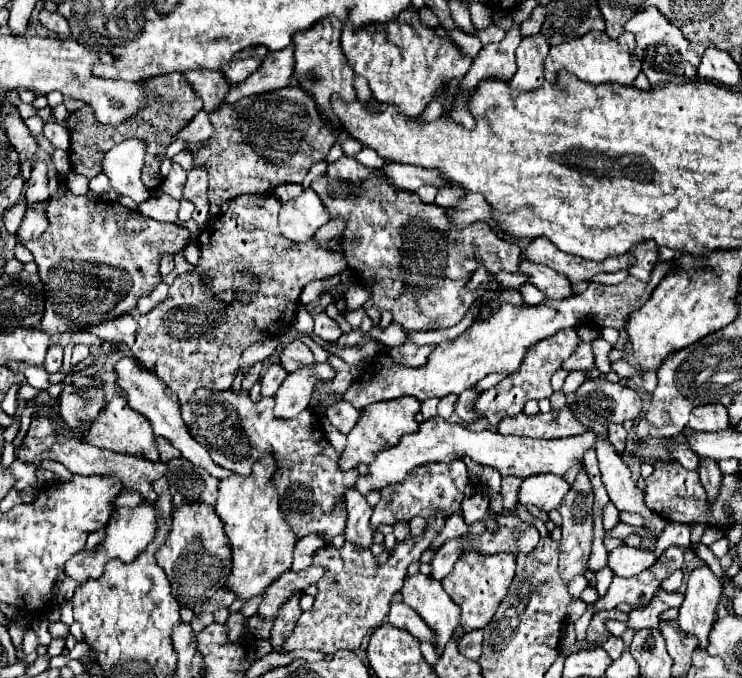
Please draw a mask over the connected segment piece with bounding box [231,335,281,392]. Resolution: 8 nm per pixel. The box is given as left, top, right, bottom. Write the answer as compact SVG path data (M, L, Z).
M281 335L275 336L275 338L268 338L263 342L257 342L244 350L240 360L239 370L237 371L237 378L235 378L231 387L233 388L233 392L235 392L235 390L239 392L243 380L243 376L241 375L246 367L252 366L257 362L263 362L269 358L268 356L273 355L280 336Z

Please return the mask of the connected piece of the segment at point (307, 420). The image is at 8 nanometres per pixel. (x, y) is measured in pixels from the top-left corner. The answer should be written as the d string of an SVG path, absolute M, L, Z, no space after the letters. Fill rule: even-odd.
M199 388L191 400L181 406L181 414L193 438L209 448L213 462L239 476L249 476L253 464L261 456L269 454L277 460L277 472L271 480L279 492L279 508L297 540L319 534L325 538L325 544L331 544L331 540L345 530L345 492L355 486L359 470L339 468L341 456L327 442L323 426L313 410L307 408L295 418L281 420L273 416L273 398L251 402L245 390L233 394L231 390L215 392Z

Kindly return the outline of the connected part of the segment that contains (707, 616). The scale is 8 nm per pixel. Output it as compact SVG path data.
M695 568L687 580L685 600L679 608L679 626L683 632L697 636L697 650L707 648L709 632L717 620L717 608L723 598L723 584L707 568Z

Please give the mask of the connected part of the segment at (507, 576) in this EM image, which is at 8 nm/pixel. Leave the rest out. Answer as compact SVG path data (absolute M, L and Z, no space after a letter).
M465 550L461 554L453 572L445 576L443 586L451 600L461 608L463 632L485 628L485 624L489 624L489 616L497 612L497 604L501 604L513 576L515 576L513 554L479 554L477 550Z

